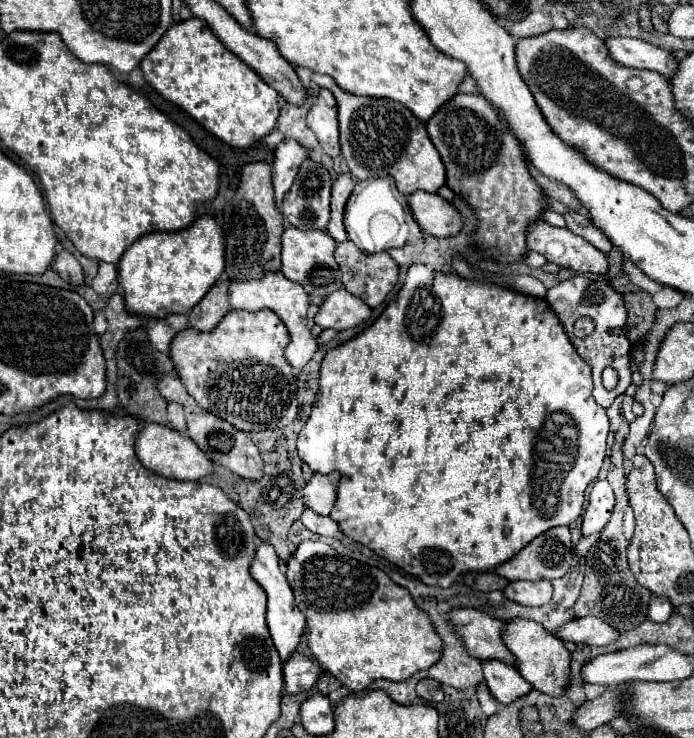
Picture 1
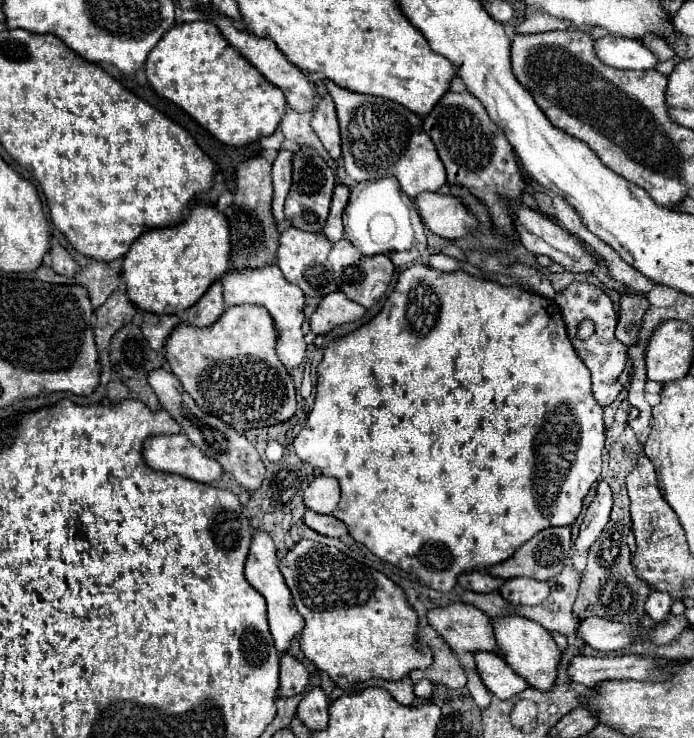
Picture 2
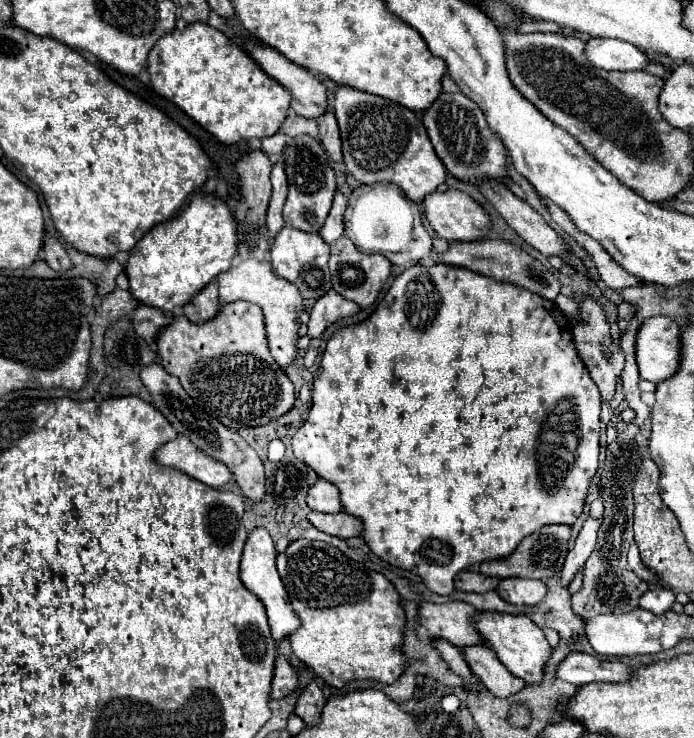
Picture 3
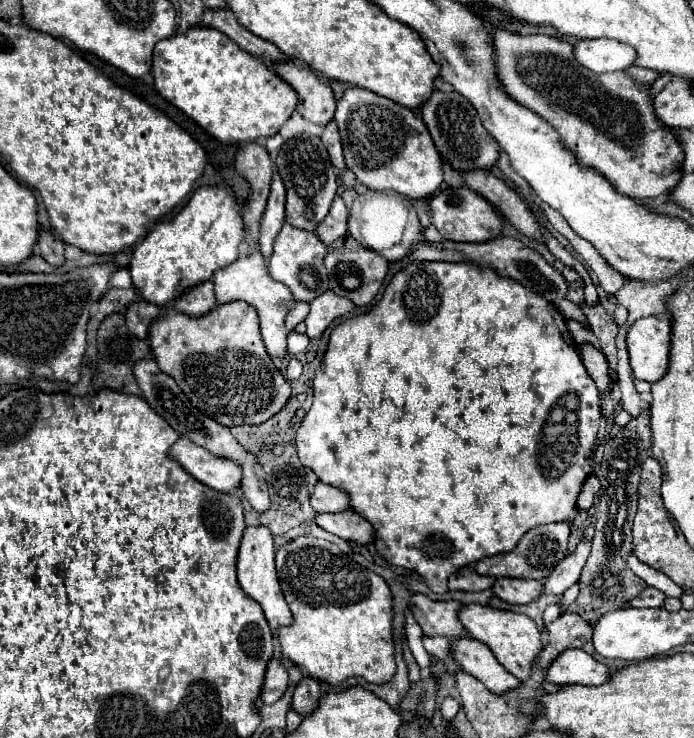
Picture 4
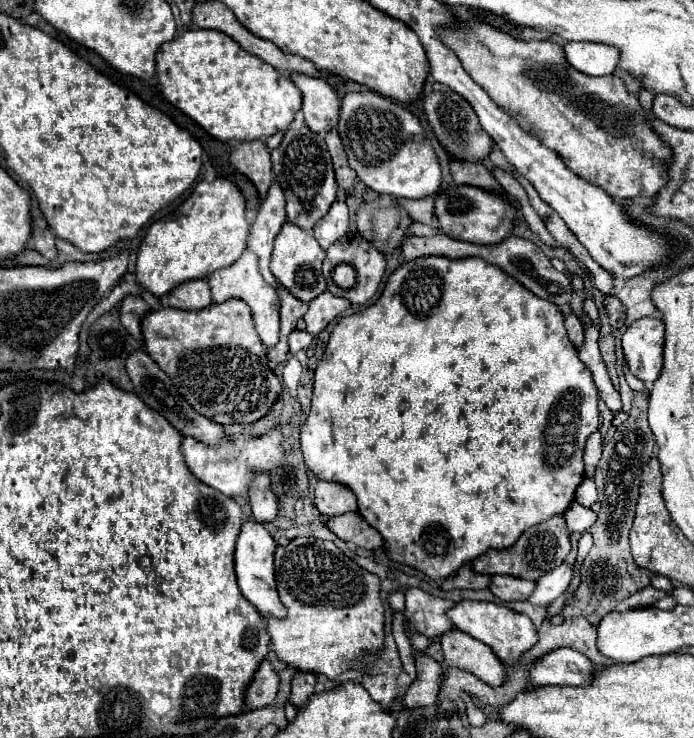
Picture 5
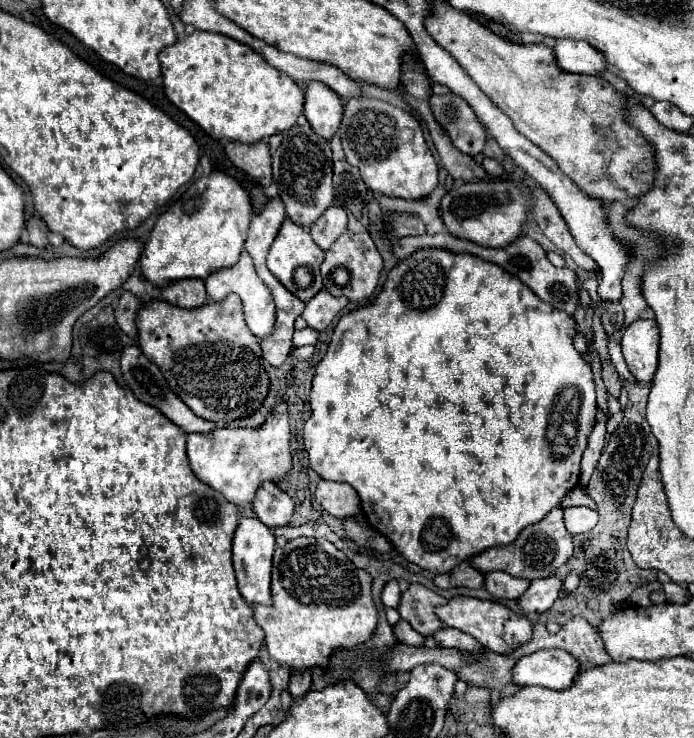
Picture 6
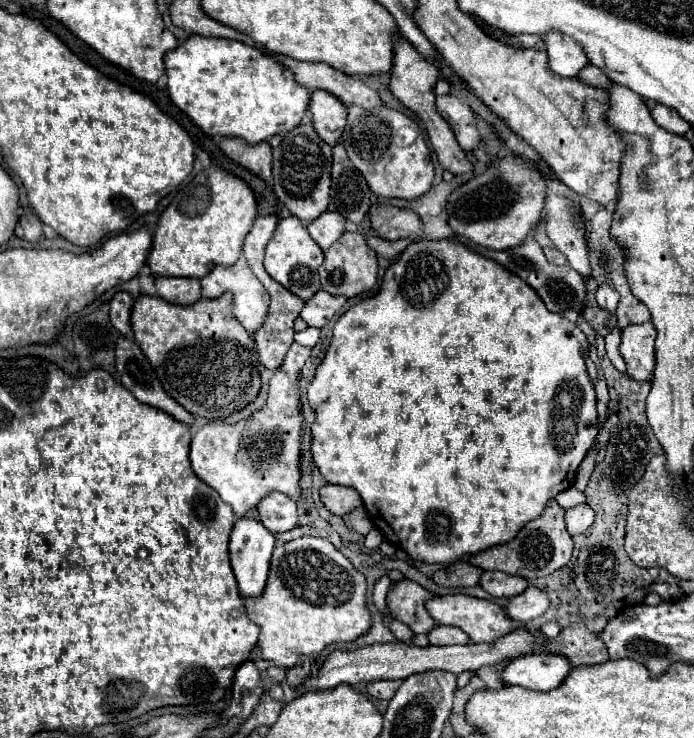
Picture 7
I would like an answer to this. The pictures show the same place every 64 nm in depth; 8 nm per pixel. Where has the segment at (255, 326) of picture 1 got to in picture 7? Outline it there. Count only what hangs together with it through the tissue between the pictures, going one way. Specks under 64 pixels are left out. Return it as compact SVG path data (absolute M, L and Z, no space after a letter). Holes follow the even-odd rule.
M224 294L214 300L202 298L200 304L188 308L168 304L162 298L140 296L136 298L132 310L132 330L136 344L150 360L164 390L192 416L204 420L224 420L230 414L246 408L260 394L262 380L258 372L258 352L254 350L252 336L232 314L232 294Z

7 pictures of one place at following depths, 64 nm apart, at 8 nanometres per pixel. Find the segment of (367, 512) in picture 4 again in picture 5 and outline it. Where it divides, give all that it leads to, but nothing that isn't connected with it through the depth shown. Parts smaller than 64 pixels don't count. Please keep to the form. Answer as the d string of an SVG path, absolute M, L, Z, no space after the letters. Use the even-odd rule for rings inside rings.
M432 256L432 258L416 258L416 260L410 260L406 264L402 264L386 282L384 286L384 292L382 296L378 298L376 304L372 304L370 308L366 308L364 312L358 312L358 314L350 314L350 316L344 316L332 330L330 334L330 340L328 340L328 346L324 350L324 360L318 364L316 372L314 372L314 392L312 392L312 410L306 418L306 422L300 426L300 450L302 450L302 456L304 456L304 462L306 466L316 474L318 480L326 480L326 482L336 482L336 484L344 484L348 486L354 496L356 496L356 502L358 502L358 512L366 518L366 522L370 526L374 526L380 536L384 538L384 552L388 554L388 558L392 562L398 562L398 564L406 564L406 566L412 566L420 572L424 572L426 576L432 578L432 582L436 586L440 586L452 572L456 572L462 564L466 562L472 562L476 560L478 556L482 556L484 552L488 550L504 550L504 548L510 548L516 544L516 540L520 538L520 534L524 530L528 530L530 526L536 526L536 524L542 524L546 520L550 520L552 516L562 516L572 500L574 500L574 490L576 486L582 482L584 478L584 462L582 462L582 454L584 454L584 446L586 446L586 440L590 434L594 434L600 426L600 420L598 420L598 390L594 386L594 380L592 380L592 374L590 370L580 362L578 358L578 352L574 348L574 344L568 340L568 334L566 334L566 328L564 328L564 316L562 312L556 308L556 304L548 302L548 300L540 300L538 296L534 296L532 292L528 292L522 284L518 284L512 276L508 276L506 272L500 272L500 268L494 268L492 264L484 264L484 260L444 260L442 256Z

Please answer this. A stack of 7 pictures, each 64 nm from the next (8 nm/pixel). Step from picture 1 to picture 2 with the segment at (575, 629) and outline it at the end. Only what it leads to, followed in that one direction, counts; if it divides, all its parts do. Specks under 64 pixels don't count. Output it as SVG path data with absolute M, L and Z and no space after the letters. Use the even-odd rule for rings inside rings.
M592 616L580 622L580 628L576 630L576 634L592 648L600 652L612 652L628 646L632 642L632 636L636 636L640 628L642 624L628 626L628 624L616 624L616 622Z

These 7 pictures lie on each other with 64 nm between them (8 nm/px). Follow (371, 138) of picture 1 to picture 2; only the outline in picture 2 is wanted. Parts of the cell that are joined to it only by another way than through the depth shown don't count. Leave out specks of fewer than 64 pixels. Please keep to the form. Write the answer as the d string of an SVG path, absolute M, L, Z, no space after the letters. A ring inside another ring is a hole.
M322 80L330 96L334 98L340 134L342 134L342 158L344 168L352 180L378 180L394 176L406 196L416 198L420 192L436 192L446 184L446 170L438 158L436 146L422 128L422 118L408 108L376 96L344 90L332 80Z

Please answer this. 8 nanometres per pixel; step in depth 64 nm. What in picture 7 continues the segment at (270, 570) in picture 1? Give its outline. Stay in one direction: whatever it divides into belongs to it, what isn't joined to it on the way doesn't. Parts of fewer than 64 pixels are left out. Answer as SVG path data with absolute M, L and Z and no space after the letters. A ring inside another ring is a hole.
M238 518L236 520L232 536L230 536L230 560L232 560L234 576L238 580L240 596L250 598L250 596L260 596L264 592L272 550L274 550L274 534L268 532L262 522L254 520L254 518Z

